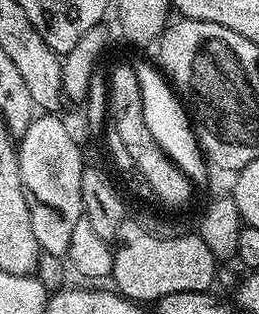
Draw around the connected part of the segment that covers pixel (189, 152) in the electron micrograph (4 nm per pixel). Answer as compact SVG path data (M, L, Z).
M143 61L140 65L134 66L137 83L141 83L145 123L149 123L149 131L153 131L153 139L157 139L161 151L165 151L165 155L169 155L169 159L173 159L173 163L177 163L177 167L181 167L181 171L196 186L203 185L207 181L209 162L199 147L199 139L195 135L190 116L166 76L154 64L152 65Z

